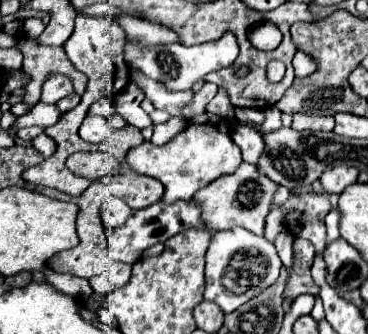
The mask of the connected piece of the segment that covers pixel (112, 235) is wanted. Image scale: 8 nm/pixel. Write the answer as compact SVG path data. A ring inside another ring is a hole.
M157 201L145 209L137 209L133 211L133 215L127 219L127 223L123 223L121 227L109 231L109 245L107 245L107 253L109 257L123 261L123 263L137 263L141 259L141 253L155 245L155 243L165 243L169 237L191 229L191 227L205 227L205 221L201 219L201 207L193 201L175 201L175 203L165 203L165 201Z

